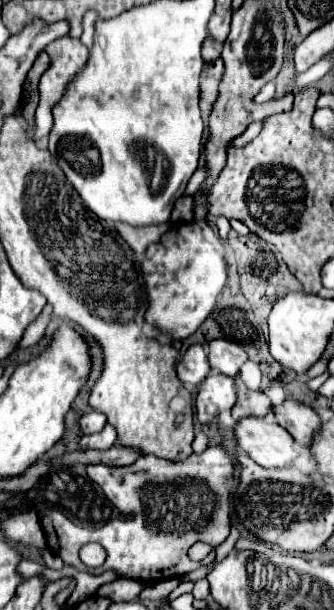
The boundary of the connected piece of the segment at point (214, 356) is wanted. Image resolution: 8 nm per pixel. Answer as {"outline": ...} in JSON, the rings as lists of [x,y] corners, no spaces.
{"outline":[[[213,339],[209,343],[209,365],[217,367],[223,375],[235,377],[247,359],[245,349],[233,341]]]}

